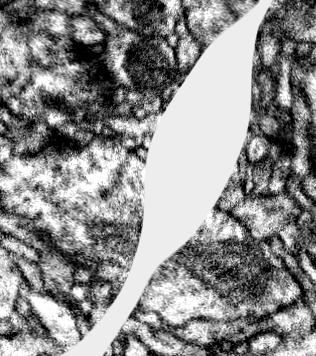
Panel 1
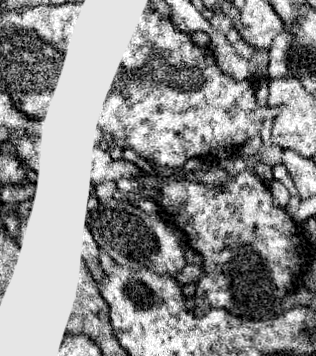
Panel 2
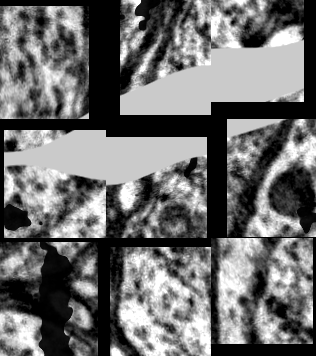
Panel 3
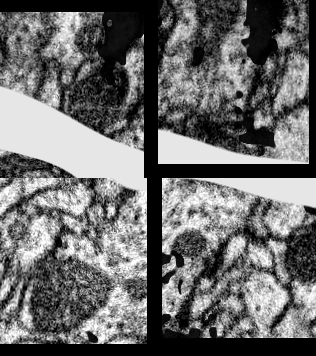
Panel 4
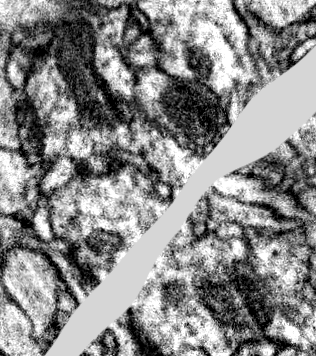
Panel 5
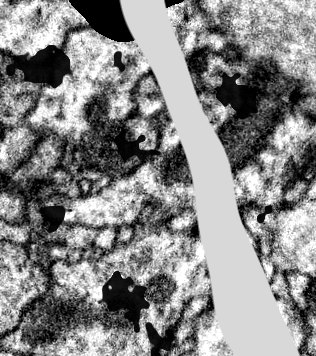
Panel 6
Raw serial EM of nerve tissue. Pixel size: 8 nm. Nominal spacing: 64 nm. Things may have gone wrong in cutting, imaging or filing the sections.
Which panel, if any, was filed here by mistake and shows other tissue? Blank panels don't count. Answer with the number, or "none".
3

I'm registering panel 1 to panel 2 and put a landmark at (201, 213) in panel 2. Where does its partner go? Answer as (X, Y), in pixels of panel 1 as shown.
(81, 87)

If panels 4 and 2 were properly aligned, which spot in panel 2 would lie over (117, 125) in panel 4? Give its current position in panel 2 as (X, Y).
(136, 204)

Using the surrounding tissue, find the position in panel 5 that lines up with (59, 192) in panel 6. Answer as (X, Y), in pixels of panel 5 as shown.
(253, 175)

